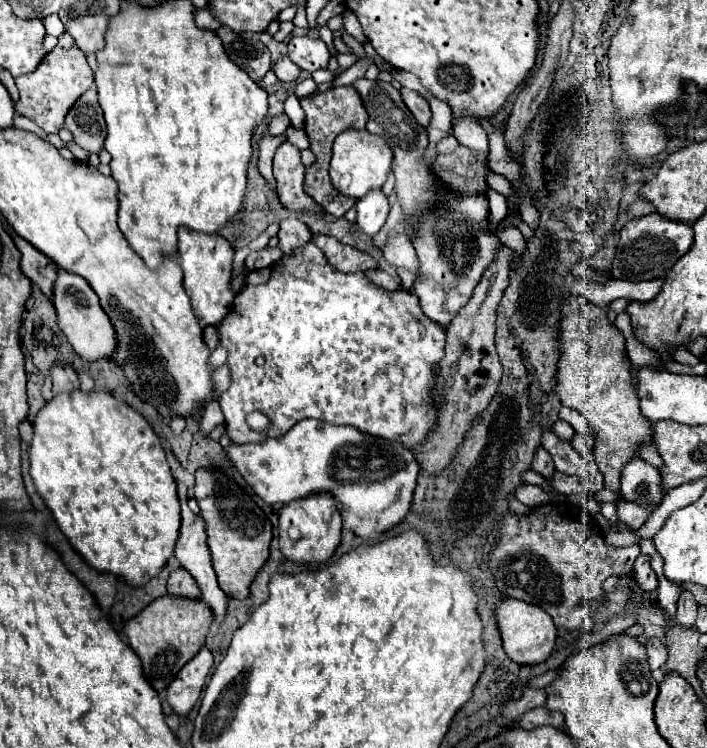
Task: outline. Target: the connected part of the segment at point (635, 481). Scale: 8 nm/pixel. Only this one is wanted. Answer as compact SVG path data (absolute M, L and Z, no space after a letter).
M634 456L628 464L624 464L620 484L622 484L622 488L620 488L622 498L630 500L630 502L658 506L664 496L664 492L660 488L658 470L652 468L640 456Z

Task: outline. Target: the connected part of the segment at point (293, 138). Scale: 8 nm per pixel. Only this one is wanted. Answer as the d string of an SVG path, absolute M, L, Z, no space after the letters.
M290 126L290 128L286 130L286 138L288 138L288 142L292 142L294 146L298 146L300 150L310 148L310 138L306 138L306 132L304 132L304 130L298 130L298 128Z

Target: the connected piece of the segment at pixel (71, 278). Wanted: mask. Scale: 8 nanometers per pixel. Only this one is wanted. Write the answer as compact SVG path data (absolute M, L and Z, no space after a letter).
M58 270L58 280L54 286L54 306L58 316L58 326L72 344L74 352L86 360L108 360L114 356L114 348L118 348L118 340L114 340L114 326L110 324L110 318L106 312L102 312L102 306L98 302L96 292L90 288L90 284L76 274Z

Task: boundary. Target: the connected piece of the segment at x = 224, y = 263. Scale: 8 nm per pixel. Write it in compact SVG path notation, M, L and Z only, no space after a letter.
M188 228L178 230L178 256L180 266L184 272L184 288L192 304L192 312L200 322L200 328L220 322L228 312L230 304L234 302L234 292L230 288L230 264L234 250L220 234L204 234L204 232L190 232Z

